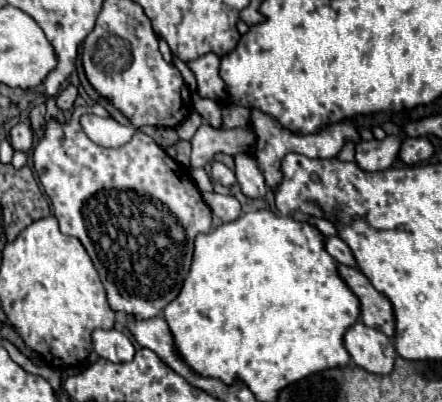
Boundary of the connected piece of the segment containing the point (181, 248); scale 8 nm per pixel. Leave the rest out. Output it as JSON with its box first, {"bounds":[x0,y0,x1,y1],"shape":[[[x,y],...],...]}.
{"bounds":[34,103,212,320],"shape":[[[95,103],[74,108],[72,118],[66,124],[58,124],[56,120],[48,122],[44,138],[34,148],[34,168],[46,196],[52,200],[54,216],[60,222],[60,232],[78,238],[92,258],[106,288],[110,308],[114,312],[124,312],[134,320],[154,318],[166,308],[166,304],[170,304],[170,300],[178,296],[190,270],[194,238],[196,234],[210,230],[212,214],[196,184],[186,176],[186,168],[176,164],[150,136],[138,132],[122,148],[96,146],[84,134],[80,124],[80,116],[88,113],[110,117],[103,106]]]}

